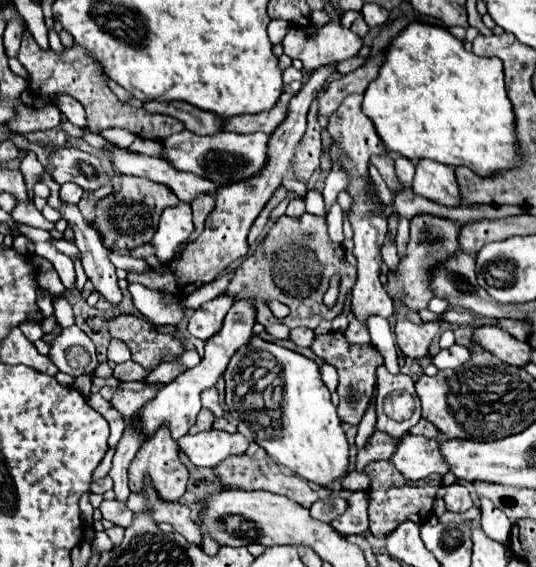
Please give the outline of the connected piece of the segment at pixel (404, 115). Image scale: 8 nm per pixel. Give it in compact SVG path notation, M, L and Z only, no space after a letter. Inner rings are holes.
M412 20L400 34L390 38L382 56L384 64L364 92L362 110L374 122L388 152L398 152L410 160L430 158L450 166L468 166L478 176L490 176L520 162L514 114L506 96L500 58L480 58L466 50L446 28L422 20Z

